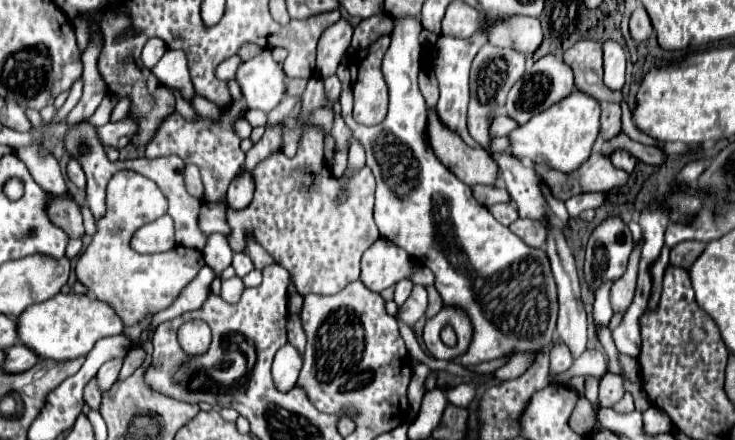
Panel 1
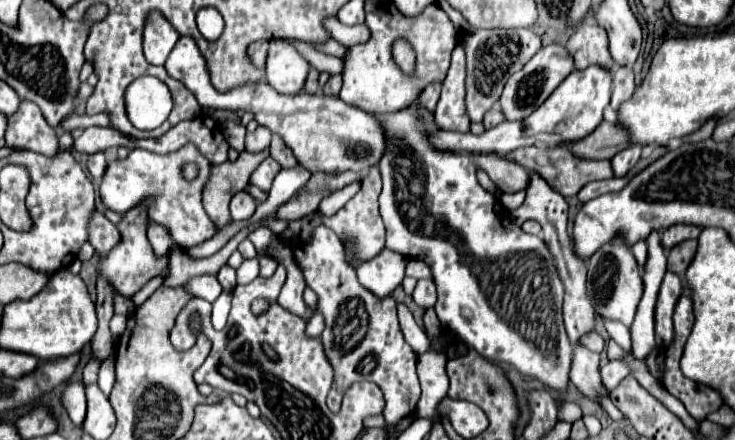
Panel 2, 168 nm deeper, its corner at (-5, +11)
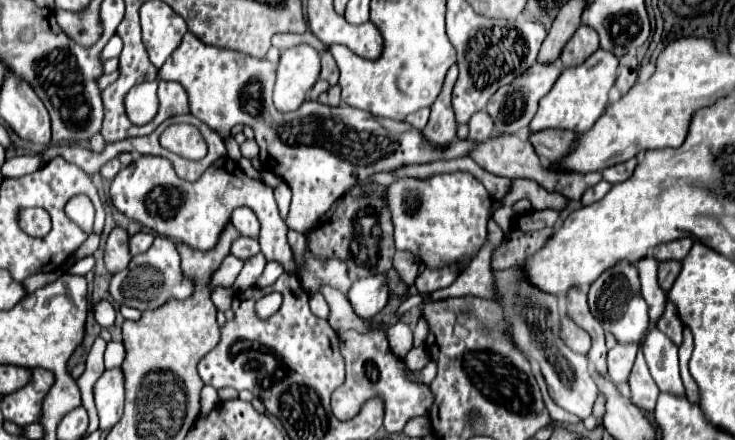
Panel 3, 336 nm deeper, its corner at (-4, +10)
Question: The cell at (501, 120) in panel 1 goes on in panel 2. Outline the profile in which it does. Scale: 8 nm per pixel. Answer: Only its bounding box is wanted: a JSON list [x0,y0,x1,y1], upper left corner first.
[482,106,504,130]

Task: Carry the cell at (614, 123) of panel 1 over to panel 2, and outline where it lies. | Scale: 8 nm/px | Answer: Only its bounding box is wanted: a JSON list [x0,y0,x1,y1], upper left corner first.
[610,66,636,110]

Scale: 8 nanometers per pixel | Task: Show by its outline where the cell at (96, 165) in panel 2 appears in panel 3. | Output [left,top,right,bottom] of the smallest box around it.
[99,159,121,179]

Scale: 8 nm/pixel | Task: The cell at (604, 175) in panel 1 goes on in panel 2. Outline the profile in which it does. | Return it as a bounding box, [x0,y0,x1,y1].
[504,146,612,196]

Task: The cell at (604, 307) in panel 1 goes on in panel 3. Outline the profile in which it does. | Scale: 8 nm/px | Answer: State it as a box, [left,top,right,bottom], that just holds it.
[607,343,637,383]

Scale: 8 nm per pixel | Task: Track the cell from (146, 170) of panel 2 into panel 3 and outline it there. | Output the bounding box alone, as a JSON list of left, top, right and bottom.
[109,155,297,273]

